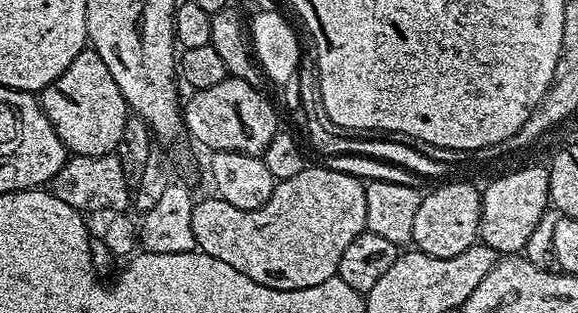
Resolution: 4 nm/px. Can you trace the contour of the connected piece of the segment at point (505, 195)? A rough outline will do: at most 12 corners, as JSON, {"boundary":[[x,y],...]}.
{"boundary":[[545,166],[482,191],[478,237],[499,256],[525,252],[551,206]]}

